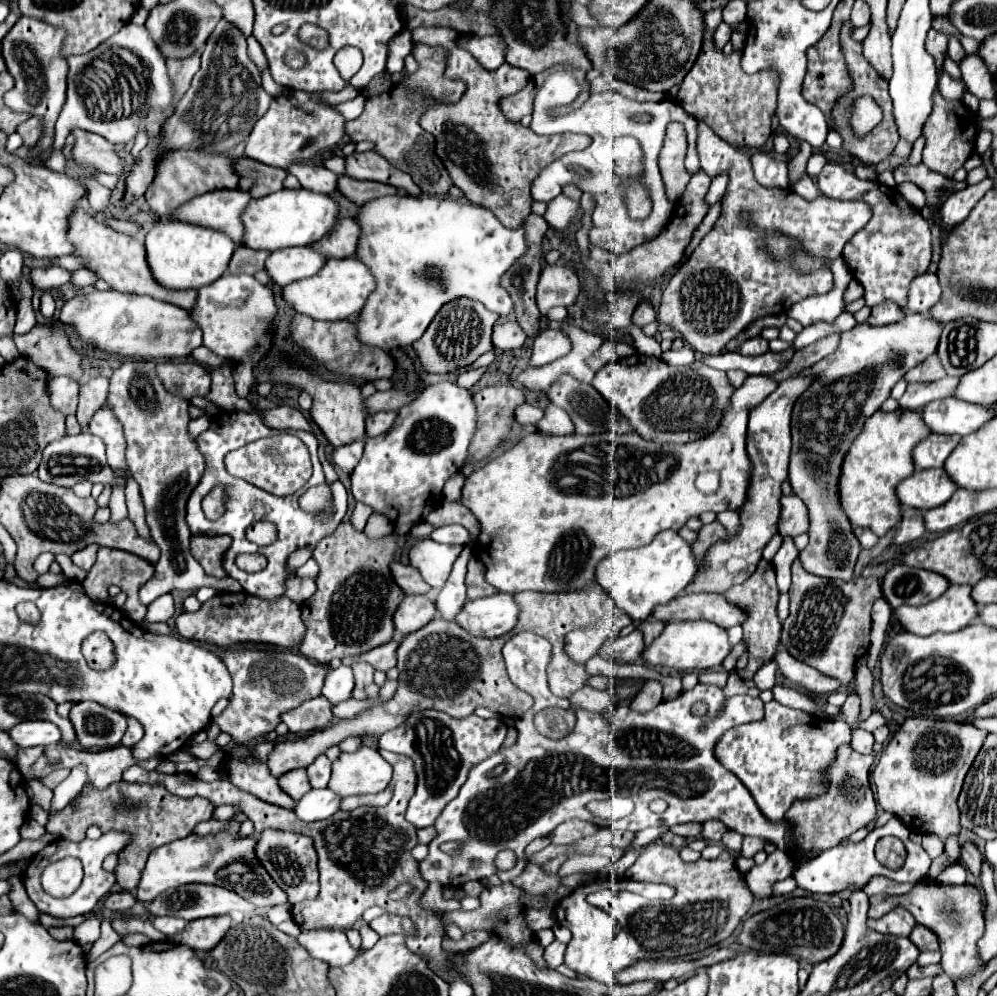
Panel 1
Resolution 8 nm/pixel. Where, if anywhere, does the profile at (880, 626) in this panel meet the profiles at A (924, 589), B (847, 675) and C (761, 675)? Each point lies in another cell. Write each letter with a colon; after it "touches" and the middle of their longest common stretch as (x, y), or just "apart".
A: touches (886, 602)
B: touches (871, 623)
C: apart

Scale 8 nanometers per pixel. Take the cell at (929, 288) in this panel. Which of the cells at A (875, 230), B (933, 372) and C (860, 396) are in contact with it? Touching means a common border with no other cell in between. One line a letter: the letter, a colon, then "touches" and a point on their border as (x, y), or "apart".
A: touches (909, 285)
B: apart
C: touches (917, 313)

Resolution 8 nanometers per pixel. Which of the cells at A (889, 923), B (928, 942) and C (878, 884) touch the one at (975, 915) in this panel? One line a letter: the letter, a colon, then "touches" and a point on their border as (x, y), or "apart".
A: touches (892, 909)
B: touches (932, 931)
C: touches (890, 894)

